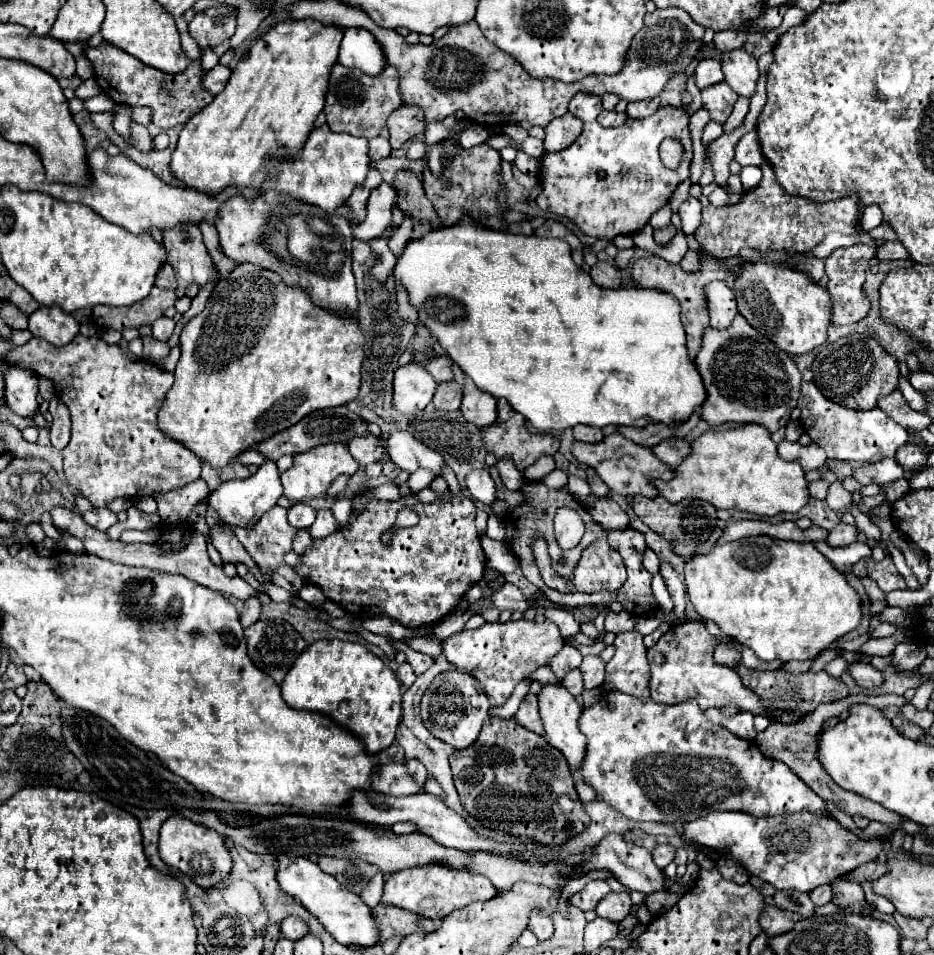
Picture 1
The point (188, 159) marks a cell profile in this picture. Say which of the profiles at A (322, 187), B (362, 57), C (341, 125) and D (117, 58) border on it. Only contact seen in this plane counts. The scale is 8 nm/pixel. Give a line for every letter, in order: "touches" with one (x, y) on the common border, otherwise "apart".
A: touches (286, 157)
B: touches (339, 45)
C: touches (328, 85)
D: touches (197, 111)

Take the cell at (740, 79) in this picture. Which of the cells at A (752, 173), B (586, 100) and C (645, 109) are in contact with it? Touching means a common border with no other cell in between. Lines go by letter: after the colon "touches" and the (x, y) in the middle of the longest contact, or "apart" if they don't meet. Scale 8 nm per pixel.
A: apart
B: apart
C: apart

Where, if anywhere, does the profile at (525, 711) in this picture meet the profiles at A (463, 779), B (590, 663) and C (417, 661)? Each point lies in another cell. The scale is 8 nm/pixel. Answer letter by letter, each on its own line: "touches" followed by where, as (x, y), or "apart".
A: touches (527, 728)
B: apart
C: apart

